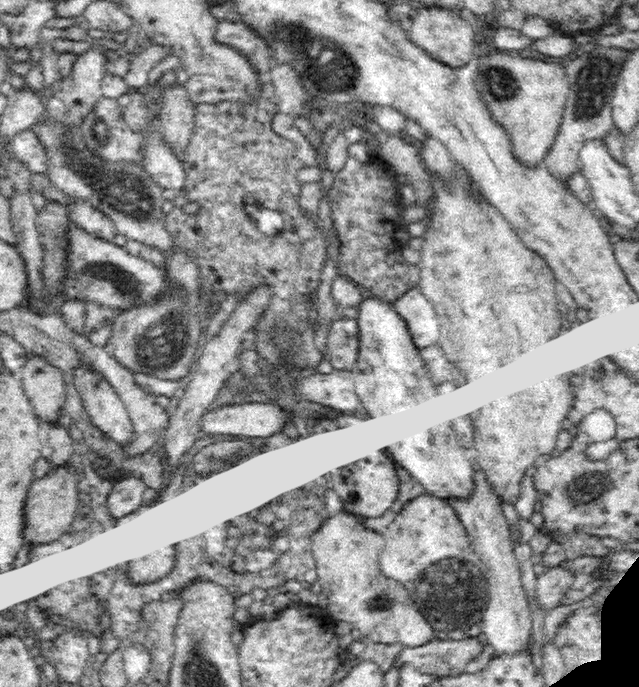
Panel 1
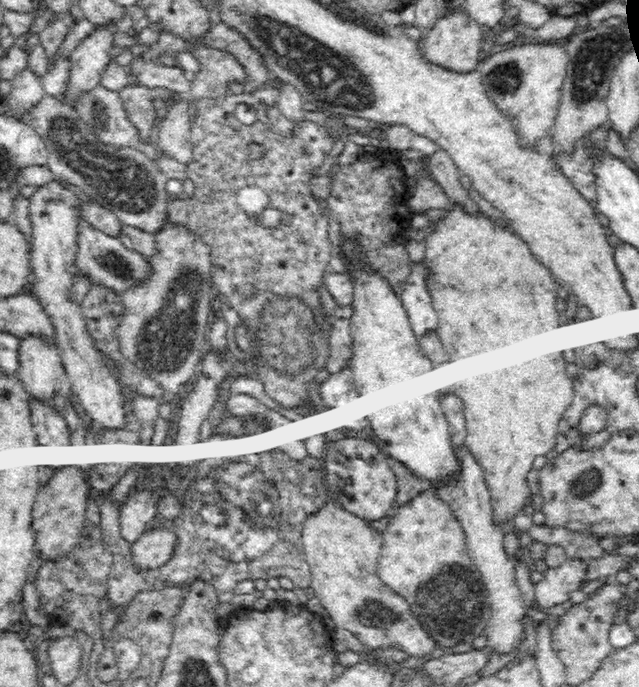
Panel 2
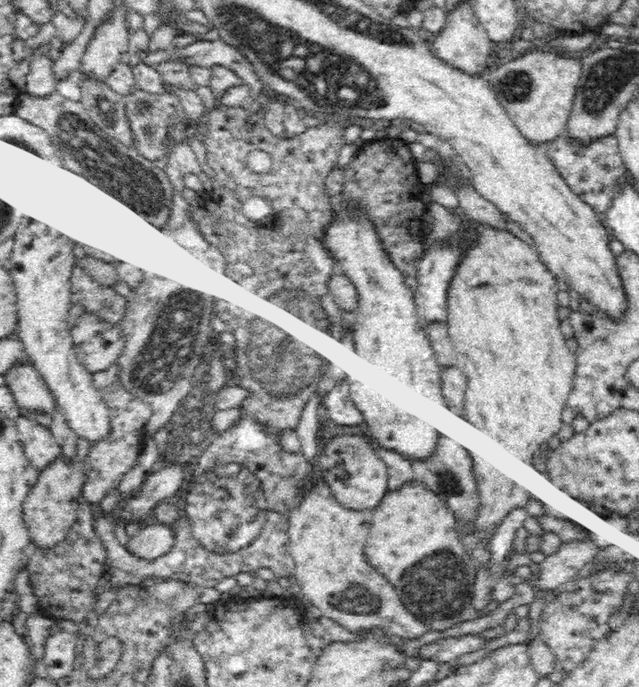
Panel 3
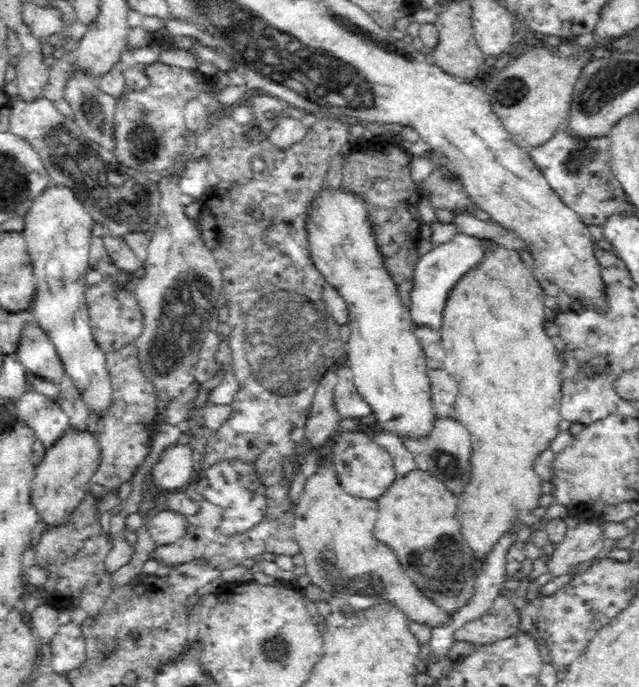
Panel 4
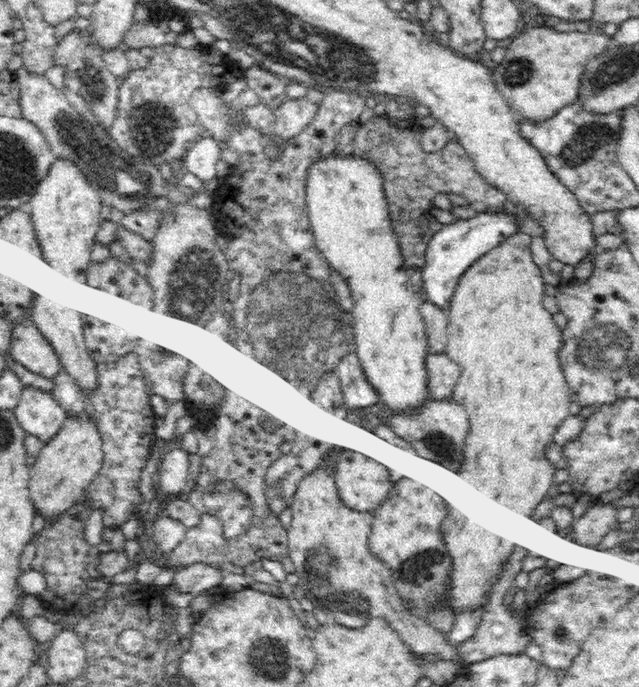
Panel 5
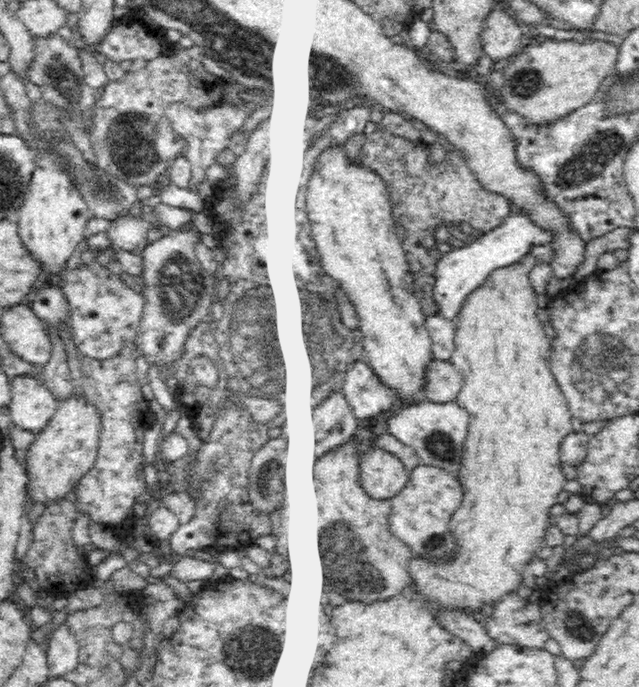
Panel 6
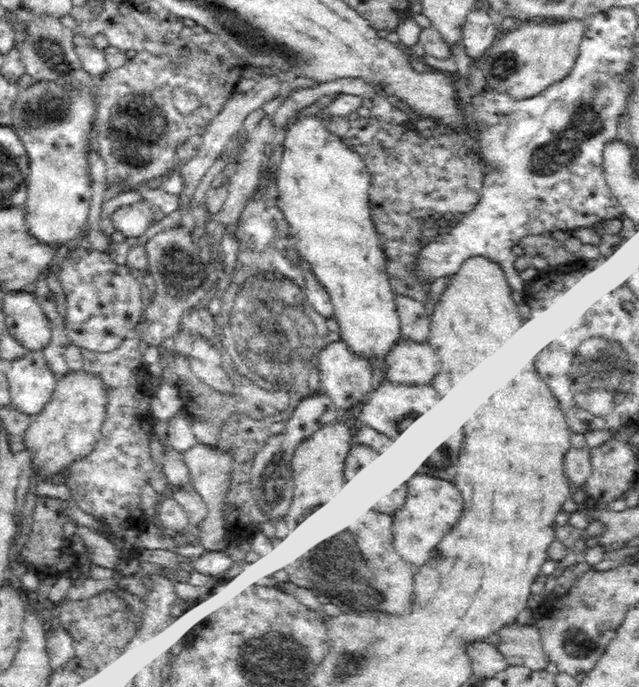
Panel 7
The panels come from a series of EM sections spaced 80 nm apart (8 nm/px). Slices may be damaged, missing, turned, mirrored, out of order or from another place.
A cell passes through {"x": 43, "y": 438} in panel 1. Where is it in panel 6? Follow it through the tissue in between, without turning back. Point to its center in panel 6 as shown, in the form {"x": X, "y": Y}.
{"x": 33, "y": 407}

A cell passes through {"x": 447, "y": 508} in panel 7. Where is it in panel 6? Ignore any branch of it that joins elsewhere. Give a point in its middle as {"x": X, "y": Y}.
{"x": 420, "y": 514}

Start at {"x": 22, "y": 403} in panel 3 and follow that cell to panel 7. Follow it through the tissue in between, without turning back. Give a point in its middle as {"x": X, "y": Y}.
{"x": 26, "y": 322}

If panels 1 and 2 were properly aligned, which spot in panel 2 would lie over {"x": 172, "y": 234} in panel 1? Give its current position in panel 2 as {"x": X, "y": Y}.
{"x": 173, "y": 227}

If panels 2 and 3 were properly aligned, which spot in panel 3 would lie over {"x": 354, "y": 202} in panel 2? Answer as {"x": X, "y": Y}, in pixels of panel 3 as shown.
{"x": 362, "y": 201}

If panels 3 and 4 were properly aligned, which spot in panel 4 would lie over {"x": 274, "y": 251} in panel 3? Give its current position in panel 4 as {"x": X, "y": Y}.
{"x": 270, "y": 257}

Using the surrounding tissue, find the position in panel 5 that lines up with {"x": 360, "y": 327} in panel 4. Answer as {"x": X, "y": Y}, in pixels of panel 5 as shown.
{"x": 366, "y": 313}

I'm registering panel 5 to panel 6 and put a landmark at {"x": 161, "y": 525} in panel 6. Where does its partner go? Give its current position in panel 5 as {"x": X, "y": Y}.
{"x": 169, "y": 533}

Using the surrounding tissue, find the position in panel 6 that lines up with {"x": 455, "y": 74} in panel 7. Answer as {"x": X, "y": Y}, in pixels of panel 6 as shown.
{"x": 470, "y": 83}

